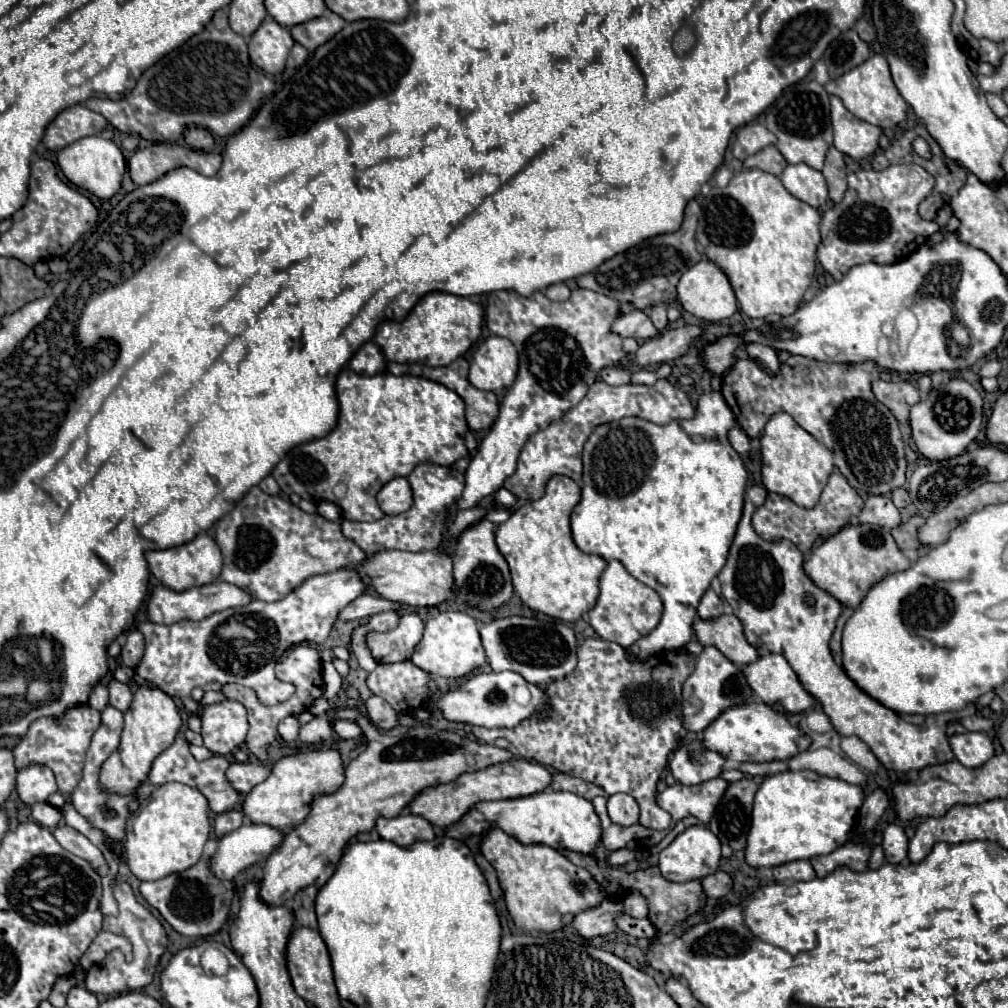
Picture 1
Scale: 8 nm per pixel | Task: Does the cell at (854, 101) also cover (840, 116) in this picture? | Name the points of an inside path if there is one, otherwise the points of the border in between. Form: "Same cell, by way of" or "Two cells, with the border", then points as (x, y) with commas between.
Two cells, with the border (830, 95), (838, 96), (843, 101), (845, 108), (851, 114), (857, 116), (857, 118), (869, 124), (879, 126), (879, 128), (885, 131)

